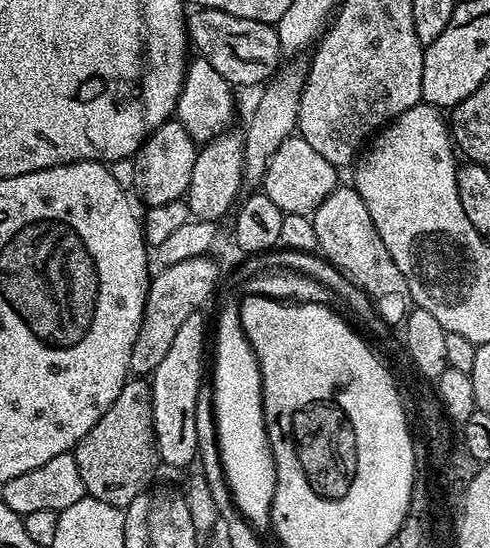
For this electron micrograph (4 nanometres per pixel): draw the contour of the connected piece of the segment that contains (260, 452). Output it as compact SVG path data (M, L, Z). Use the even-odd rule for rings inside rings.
M233 299L222 307L213 329L215 363L211 412L218 429L222 469L239 513L251 523L253 529L266 530L270 526L273 495L276 493L276 463L264 423L263 380L259 360L241 325L238 300Z

